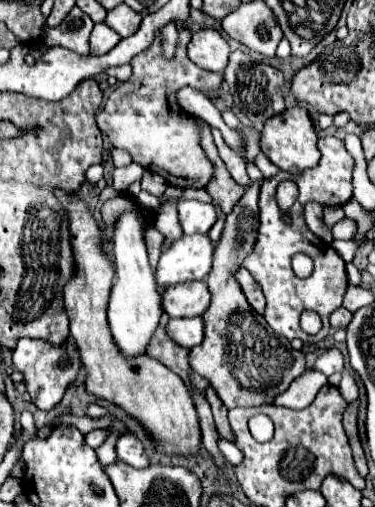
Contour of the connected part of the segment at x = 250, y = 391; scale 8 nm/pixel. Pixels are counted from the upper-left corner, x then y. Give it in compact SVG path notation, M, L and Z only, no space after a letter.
M253 181L239 203L233 207L233 211L227 215L223 235L217 243L217 251L213 253L213 267L207 275L211 305L203 313L205 339L189 353L189 365L209 381L209 385L219 393L221 401L229 409L269 403L305 371L305 355L301 351L295 351L289 339L285 339L283 335L267 331L263 315L257 315L249 307L247 299L241 295L241 287L237 287L233 279L245 255L253 251L253 243L257 239L259 187L261 181Z

